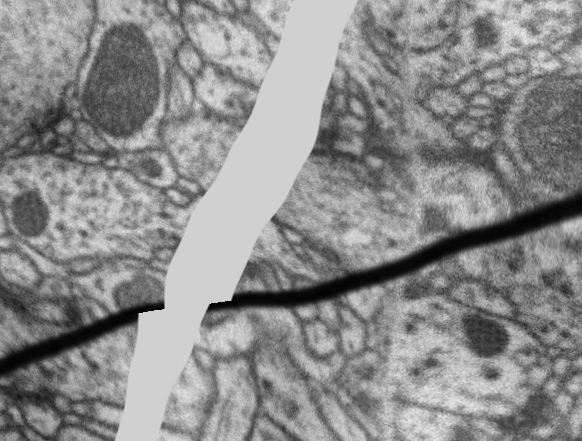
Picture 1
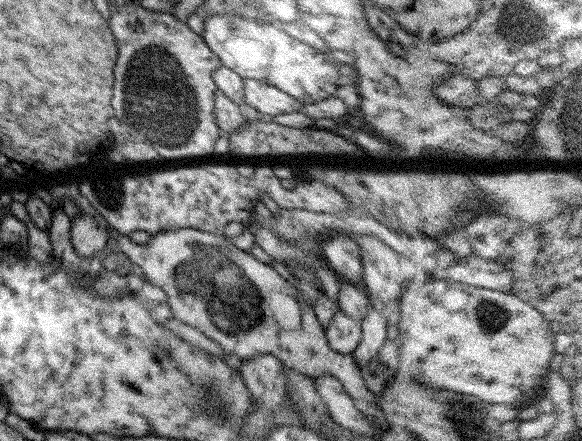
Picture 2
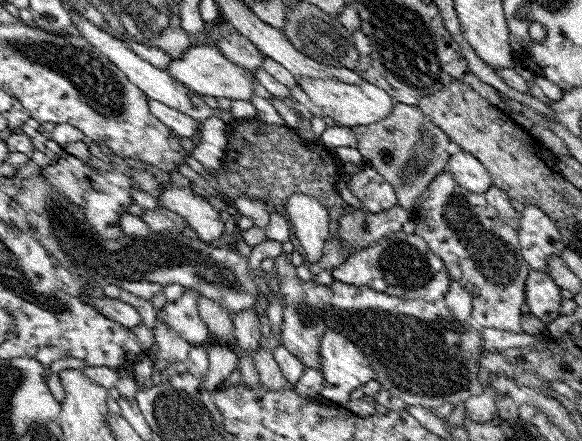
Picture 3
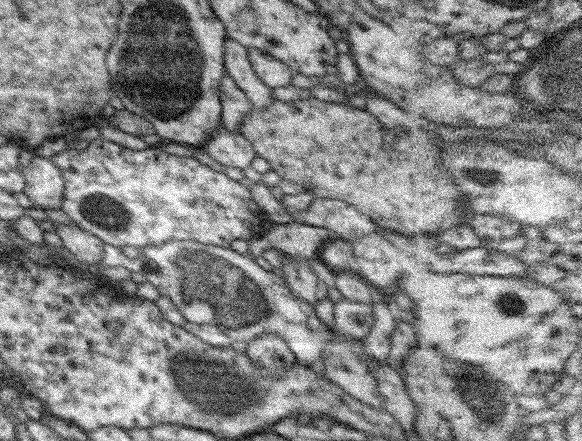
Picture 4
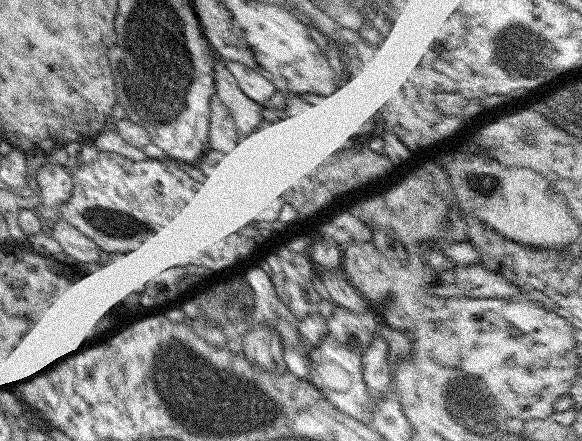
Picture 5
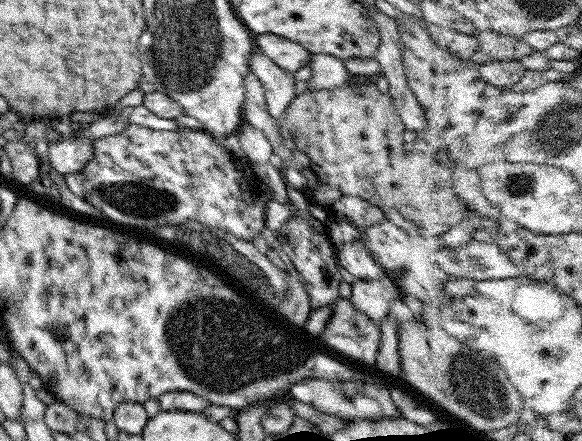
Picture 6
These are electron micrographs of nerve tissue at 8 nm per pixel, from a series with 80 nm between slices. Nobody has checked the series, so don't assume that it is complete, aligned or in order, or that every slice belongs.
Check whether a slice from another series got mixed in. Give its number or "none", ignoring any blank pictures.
3

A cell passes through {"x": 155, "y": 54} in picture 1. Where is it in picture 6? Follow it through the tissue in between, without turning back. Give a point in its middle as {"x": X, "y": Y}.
{"x": 193, "y": 51}

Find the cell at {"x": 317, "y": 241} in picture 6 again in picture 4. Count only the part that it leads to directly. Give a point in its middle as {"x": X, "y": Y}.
{"x": 299, "y": 277}

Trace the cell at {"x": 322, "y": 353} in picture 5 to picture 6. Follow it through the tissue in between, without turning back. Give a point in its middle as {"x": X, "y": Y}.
{"x": 350, "y": 343}

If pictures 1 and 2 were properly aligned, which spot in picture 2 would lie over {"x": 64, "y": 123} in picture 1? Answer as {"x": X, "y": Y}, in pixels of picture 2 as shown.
{"x": 114, "y": 144}

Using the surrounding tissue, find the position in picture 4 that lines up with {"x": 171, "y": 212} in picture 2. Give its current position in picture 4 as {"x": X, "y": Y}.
{"x": 172, "y": 229}

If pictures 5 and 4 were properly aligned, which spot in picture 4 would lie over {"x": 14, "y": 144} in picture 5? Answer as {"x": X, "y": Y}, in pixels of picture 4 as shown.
{"x": 7, "y": 137}

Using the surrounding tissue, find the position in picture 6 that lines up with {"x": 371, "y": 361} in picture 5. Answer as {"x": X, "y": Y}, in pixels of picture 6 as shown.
{"x": 384, "y": 336}

